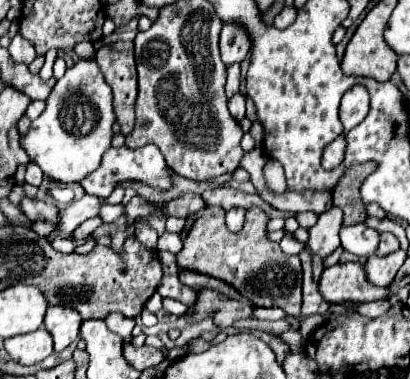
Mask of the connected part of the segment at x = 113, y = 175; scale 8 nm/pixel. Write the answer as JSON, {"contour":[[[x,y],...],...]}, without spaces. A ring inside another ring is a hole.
{"contour":[[[148,144],[142,150],[130,150],[126,146],[106,150],[106,156],[102,156],[102,164],[90,176],[86,176],[80,182],[82,188],[86,190],[86,194],[98,196],[102,200],[102,208],[100,208],[98,216],[102,218],[102,222],[104,223],[113,222],[125,212],[123,204],[111,205],[106,203],[106,198],[112,194],[112,190],[116,188],[116,184],[124,182],[124,180],[142,182],[142,184],[148,184],[148,186],[152,186],[156,190],[170,190],[172,188],[172,170],[168,168],[164,156],[160,154],[160,150],[154,144]]]}

